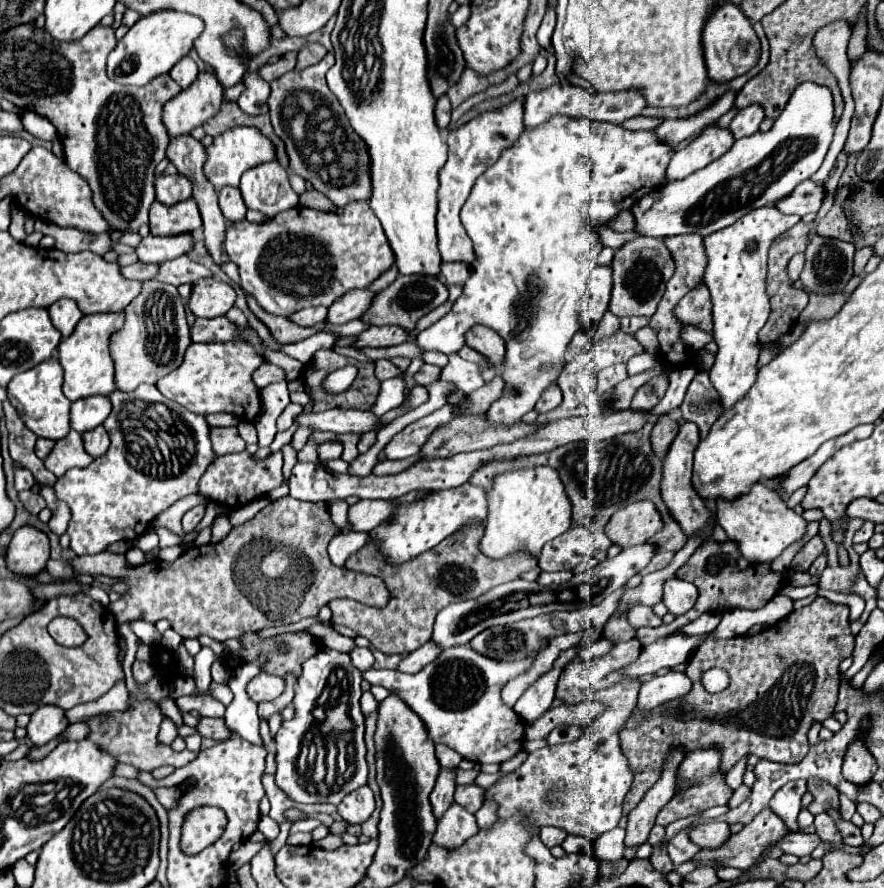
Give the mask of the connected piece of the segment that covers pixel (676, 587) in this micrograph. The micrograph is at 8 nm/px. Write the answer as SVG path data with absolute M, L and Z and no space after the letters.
M669 577L663 585L663 591L665 591L663 603L675 617L687 613L697 601L695 585L691 585L689 581L679 581L677 577Z

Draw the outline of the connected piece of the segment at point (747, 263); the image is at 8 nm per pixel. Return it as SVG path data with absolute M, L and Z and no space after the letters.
M773 205L755 209L747 217L735 221L723 233L711 233L705 239L709 265L705 269L705 285L713 301L713 337L719 345L715 365L711 367L711 383L721 395L723 409L731 409L757 381L757 359L761 345L757 341L759 329L769 317L769 295L765 291L767 277L767 249L771 243L791 229L799 217L783 215Z

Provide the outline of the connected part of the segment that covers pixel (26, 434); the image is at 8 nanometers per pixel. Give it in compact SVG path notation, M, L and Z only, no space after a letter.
M5 401L3 403L3 411L5 411L5 423L7 423L7 429L9 429L9 455L15 463L19 463L21 467L29 469L35 477L35 481L39 481L41 485L53 485L57 481L57 477L45 469L43 461L35 457L35 433L31 433L23 421L17 417L17 411L15 407Z

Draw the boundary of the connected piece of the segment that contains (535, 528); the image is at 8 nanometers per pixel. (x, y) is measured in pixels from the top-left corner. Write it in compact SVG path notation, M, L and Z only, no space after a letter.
M551 467L519 469L499 475L493 489L487 493L487 501L489 515L479 541L479 551L489 559L503 559L517 551L539 557L547 541L559 537L571 527L571 507L559 475Z

